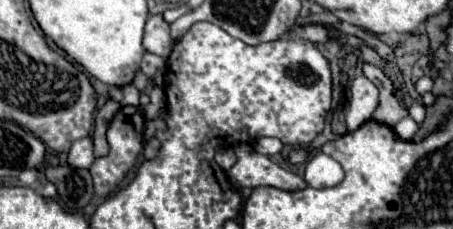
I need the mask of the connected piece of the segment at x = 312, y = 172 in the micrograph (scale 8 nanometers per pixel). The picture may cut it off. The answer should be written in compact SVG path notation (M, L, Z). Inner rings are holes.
M320 152L312 160L308 160L304 180L312 188L336 186L336 184L340 184L344 180L344 170L342 170L342 166L334 158L330 158L330 156Z

